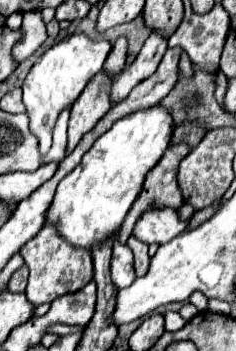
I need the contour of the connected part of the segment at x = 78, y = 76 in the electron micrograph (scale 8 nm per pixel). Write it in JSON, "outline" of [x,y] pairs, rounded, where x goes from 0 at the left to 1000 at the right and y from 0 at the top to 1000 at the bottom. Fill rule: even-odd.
{"outline":[[[314,94],[203,140],[178,168],[127,197],[102,231],[102,299],[127,333],[127,368],[169,402],[169,430],[203,436],[220,413],[220,356],[271,305],[297,305],[356,259],[364,236],[432,197],[475,128],[458,117],[398,117],[364,94]]]}

